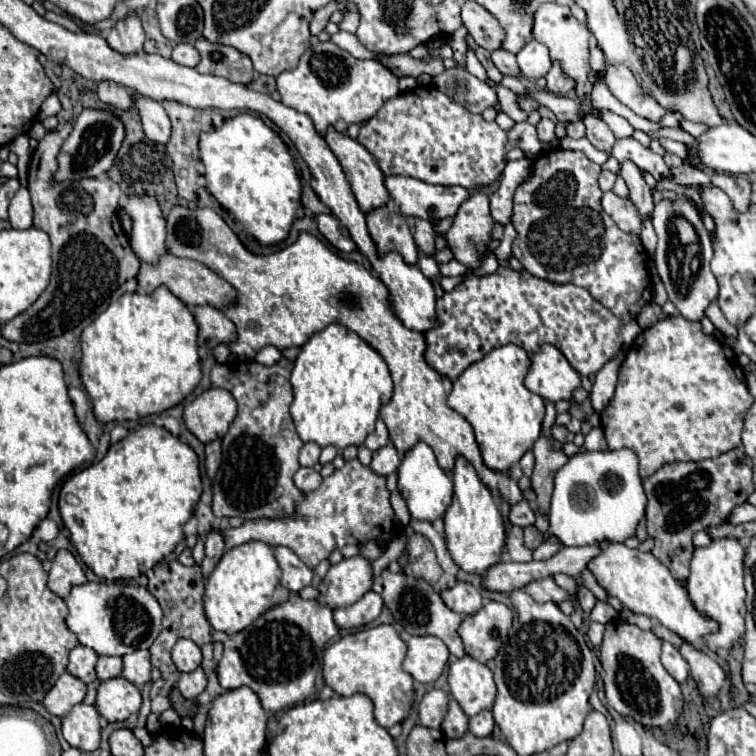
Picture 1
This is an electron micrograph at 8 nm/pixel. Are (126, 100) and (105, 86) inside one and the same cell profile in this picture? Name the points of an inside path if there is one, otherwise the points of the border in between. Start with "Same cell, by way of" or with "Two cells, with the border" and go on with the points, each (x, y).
Same cell, by way of (108, 95)

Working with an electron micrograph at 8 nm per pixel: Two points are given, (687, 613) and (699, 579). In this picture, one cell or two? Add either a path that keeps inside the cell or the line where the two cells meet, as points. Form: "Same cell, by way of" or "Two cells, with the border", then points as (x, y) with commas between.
Two cells, with the border (684, 583), (696, 609), (719, 623), (719, 631), (708, 635), (703, 642)

